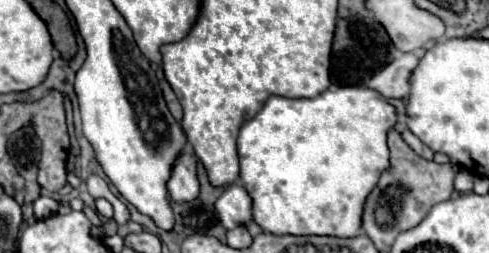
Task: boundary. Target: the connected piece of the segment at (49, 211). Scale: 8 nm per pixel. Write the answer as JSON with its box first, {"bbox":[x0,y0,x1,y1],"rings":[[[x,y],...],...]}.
{"bbox":[34,198,58,218],"rings":[[[36,198],[34,200],[34,214],[36,218],[46,218],[46,216],[52,216],[58,212],[58,202],[54,198]]]}

